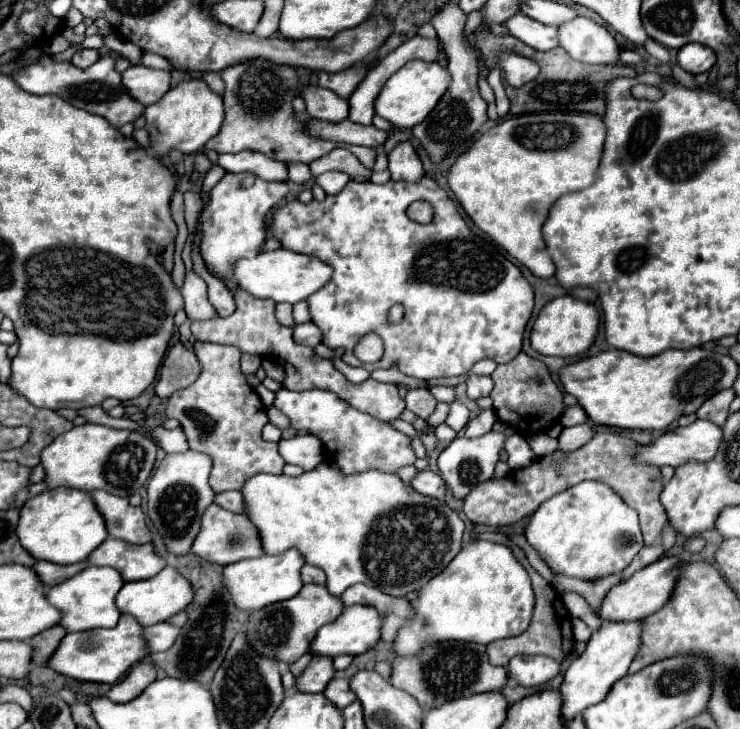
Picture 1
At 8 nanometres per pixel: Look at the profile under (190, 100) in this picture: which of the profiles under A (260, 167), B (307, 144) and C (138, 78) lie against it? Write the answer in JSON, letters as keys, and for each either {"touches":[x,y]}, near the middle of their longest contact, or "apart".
{"A":"apart","B":{"touches":[222,122]},"C":{"touches":[158,100]}}

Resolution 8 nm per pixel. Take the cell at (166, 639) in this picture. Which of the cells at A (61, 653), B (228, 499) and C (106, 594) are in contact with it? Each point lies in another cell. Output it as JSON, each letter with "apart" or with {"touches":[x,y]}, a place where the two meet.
{"A":{"touches":[144,642]},"B":"apart","C":"apart"}

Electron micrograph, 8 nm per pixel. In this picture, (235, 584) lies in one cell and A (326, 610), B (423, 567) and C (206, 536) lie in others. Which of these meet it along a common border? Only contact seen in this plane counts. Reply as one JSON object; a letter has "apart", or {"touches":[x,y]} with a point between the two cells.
{"A":{"touches":[279,601]},"B":{"touches":[287,551]},"C":{"touches":[245,559]}}

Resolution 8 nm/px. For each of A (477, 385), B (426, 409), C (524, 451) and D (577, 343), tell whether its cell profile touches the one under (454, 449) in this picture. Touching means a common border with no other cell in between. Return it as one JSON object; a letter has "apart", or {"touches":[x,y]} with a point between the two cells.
{"A":"apart","B":"apart","C":{"touches":[506,439]},"D":"apart"}

